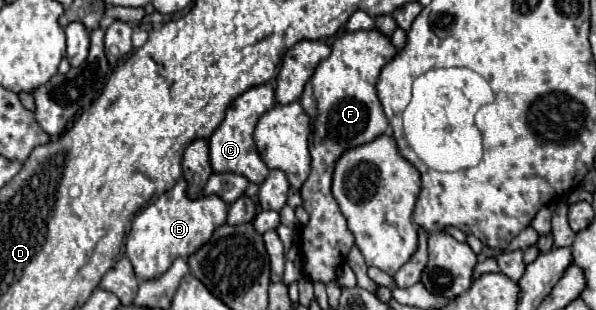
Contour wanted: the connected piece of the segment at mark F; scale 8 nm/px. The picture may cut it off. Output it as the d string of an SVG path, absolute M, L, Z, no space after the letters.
M370 30L370 32L348 32L332 44L332 54L318 64L314 72L314 100L318 116L312 124L312 172L300 188L302 206L310 214L306 226L300 228L300 252L304 256L302 272L310 282L328 284L336 278L336 268L346 262L350 248L354 246L352 232L346 226L336 198L332 196L332 170L336 158L354 146L372 142L374 138L388 132L388 120L376 94L376 80L384 64L396 56L396 48L390 38Z

